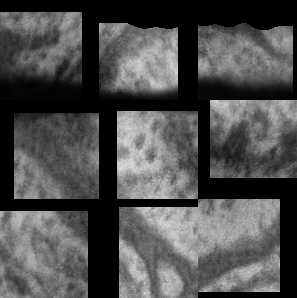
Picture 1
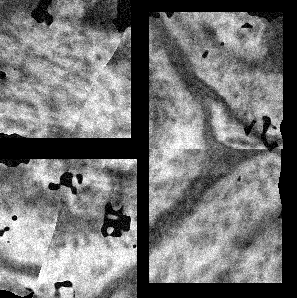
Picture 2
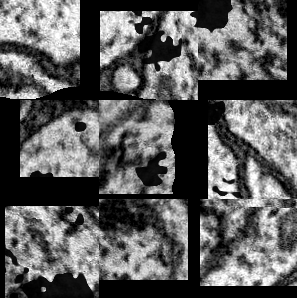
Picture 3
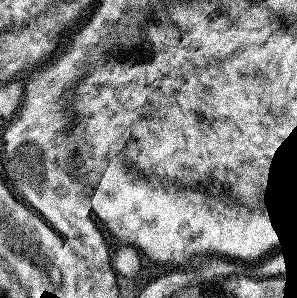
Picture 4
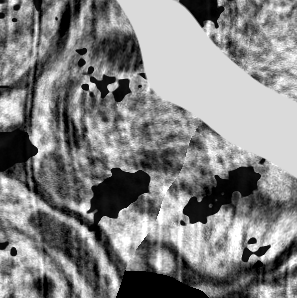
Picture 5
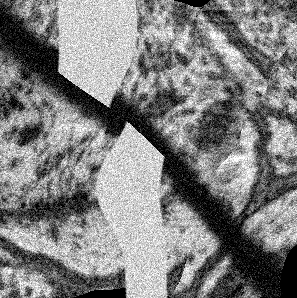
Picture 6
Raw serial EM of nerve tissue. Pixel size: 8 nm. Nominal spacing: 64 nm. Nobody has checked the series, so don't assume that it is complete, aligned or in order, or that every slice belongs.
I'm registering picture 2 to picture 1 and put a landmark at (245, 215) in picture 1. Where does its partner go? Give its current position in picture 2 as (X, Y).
(27, 231)

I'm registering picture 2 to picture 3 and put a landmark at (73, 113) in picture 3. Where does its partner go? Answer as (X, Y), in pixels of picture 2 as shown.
(252, 156)

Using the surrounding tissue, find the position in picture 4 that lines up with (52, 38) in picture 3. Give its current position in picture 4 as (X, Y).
(181, 233)

